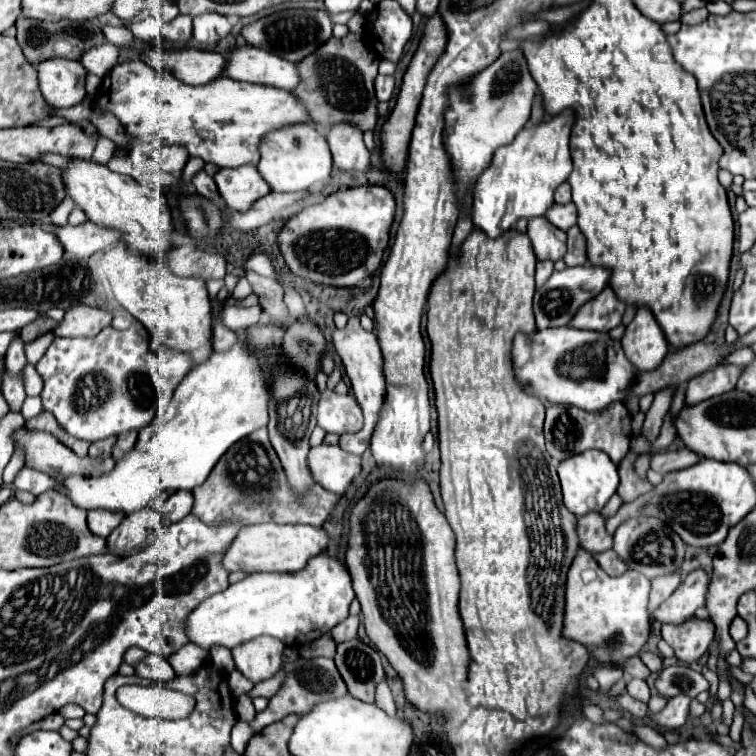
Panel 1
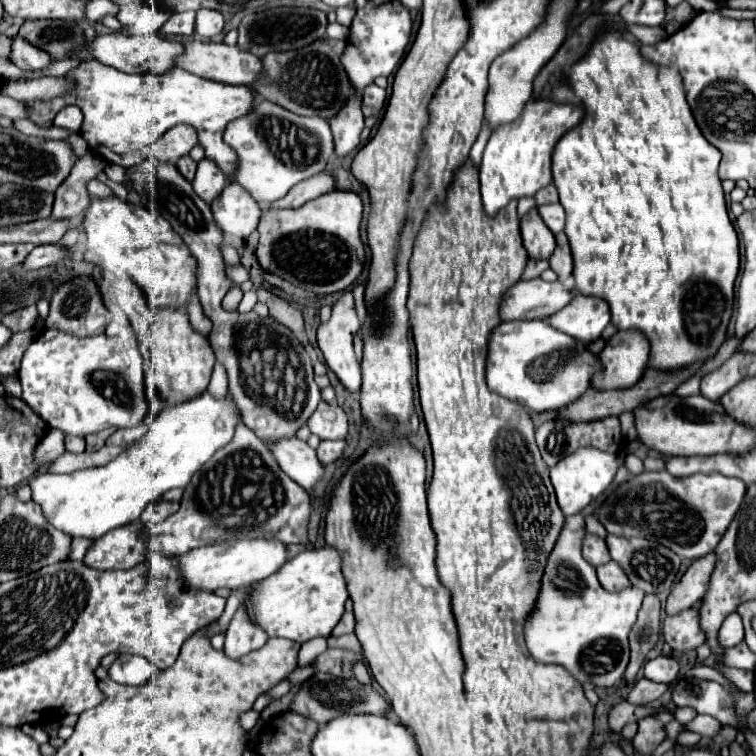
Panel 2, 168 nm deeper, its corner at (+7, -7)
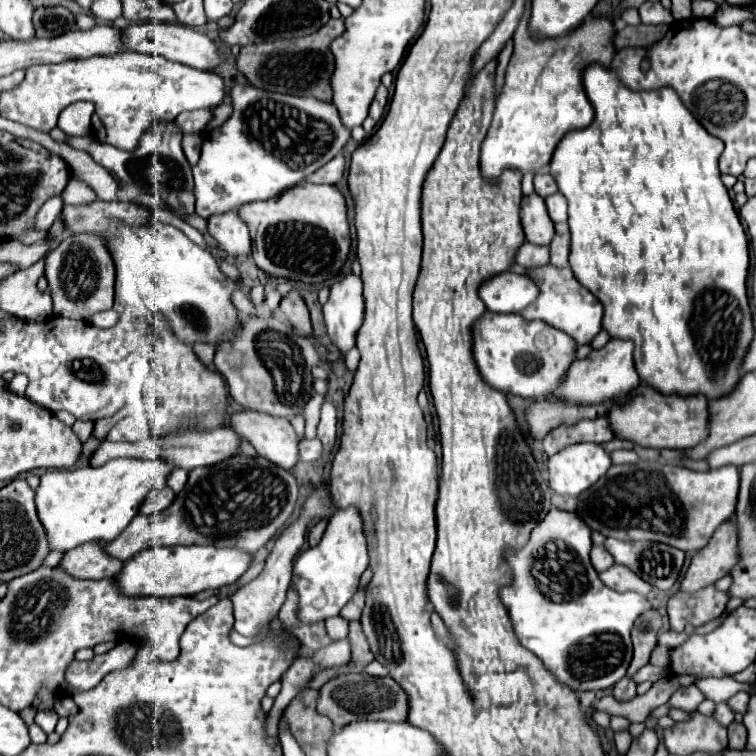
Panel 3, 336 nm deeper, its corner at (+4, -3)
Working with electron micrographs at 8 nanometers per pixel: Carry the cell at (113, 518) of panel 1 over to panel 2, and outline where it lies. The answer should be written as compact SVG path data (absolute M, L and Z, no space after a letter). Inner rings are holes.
M73 540L73 550L69 554L69 560L83 560L83 556L87 554L89 546L93 544L93 540Z

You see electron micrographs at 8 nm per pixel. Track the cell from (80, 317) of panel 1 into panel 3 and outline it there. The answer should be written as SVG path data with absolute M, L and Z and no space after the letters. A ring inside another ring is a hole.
M80 234L64 238L46 254L44 276L54 300L56 316L88 320L92 314L110 310L114 304L114 262L104 244L104 236Z

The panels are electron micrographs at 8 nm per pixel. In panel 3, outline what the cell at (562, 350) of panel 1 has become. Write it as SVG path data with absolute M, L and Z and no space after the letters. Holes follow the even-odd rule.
M488 310L472 324L472 342L474 362L482 380L500 392L530 400L540 400L558 388L560 376L574 362L576 350L570 336L544 322L526 322L520 314L496 314Z

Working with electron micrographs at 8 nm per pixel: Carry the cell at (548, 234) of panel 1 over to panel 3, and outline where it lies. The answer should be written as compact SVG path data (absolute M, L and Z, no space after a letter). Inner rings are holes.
M530 194L522 198L520 204L520 222L528 242L532 244L550 244L554 236L554 222L548 216L544 198L538 194Z

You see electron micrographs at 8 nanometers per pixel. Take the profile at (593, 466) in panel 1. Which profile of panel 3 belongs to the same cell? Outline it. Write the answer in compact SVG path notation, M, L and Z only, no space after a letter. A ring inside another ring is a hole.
M572 444L572 448L564 448L564 452L548 458L548 484L558 494L580 496L580 492L588 490L600 476L606 474L610 464L610 456L598 444Z

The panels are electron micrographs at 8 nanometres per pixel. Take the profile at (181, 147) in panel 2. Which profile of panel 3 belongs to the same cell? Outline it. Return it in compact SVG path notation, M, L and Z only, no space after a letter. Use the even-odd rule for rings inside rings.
M196 110L196 112L182 112L176 116L176 124L182 132L202 132L206 124L212 120L212 110Z

